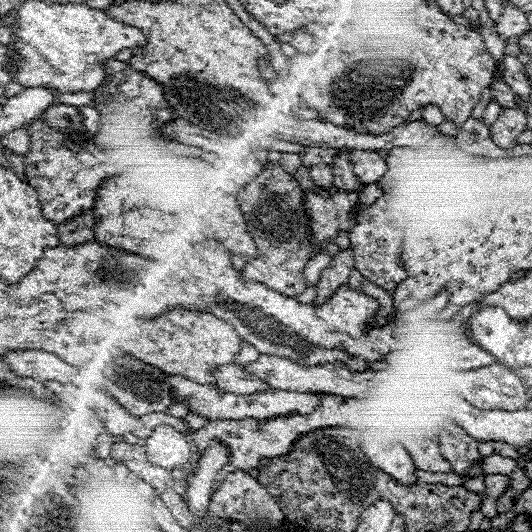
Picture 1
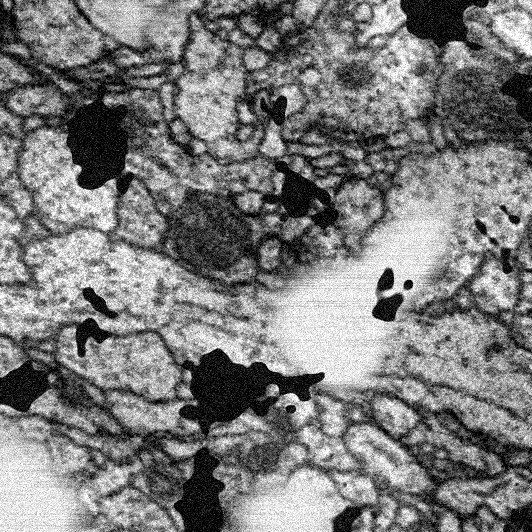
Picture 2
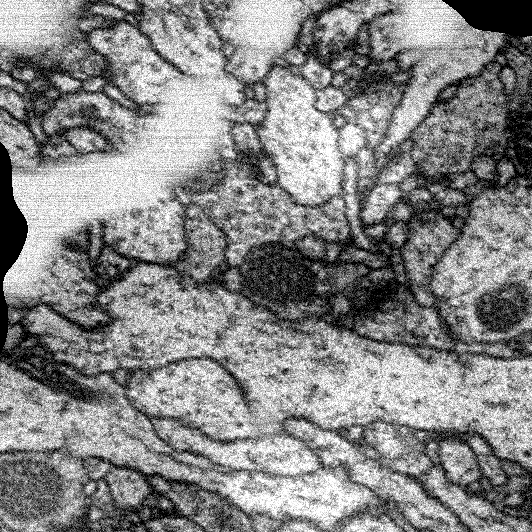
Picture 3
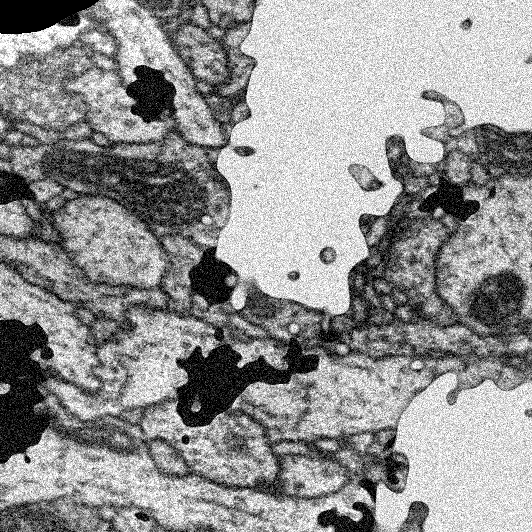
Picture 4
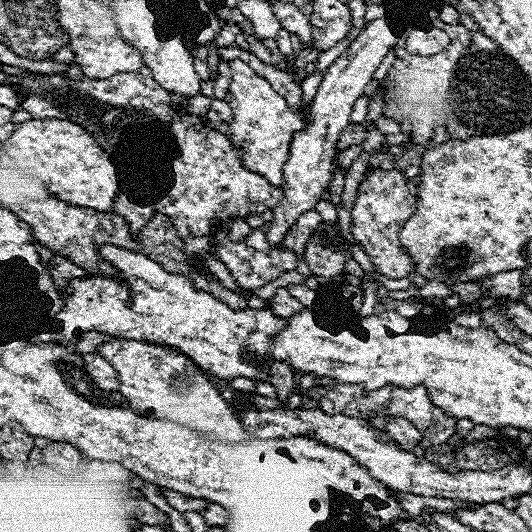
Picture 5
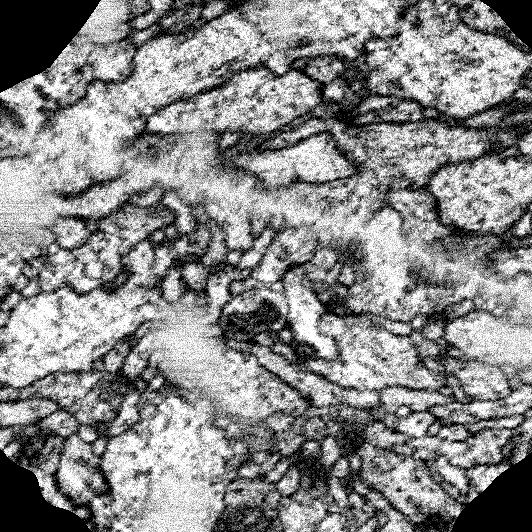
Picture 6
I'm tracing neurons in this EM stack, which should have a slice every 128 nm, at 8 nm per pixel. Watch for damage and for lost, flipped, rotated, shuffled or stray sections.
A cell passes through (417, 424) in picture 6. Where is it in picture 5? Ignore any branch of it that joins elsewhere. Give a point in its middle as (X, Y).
(268, 56)

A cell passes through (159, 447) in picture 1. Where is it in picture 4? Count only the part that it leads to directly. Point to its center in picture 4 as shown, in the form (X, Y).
(136, 526)

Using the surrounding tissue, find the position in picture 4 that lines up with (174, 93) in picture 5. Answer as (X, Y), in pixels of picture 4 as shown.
(207, 157)

